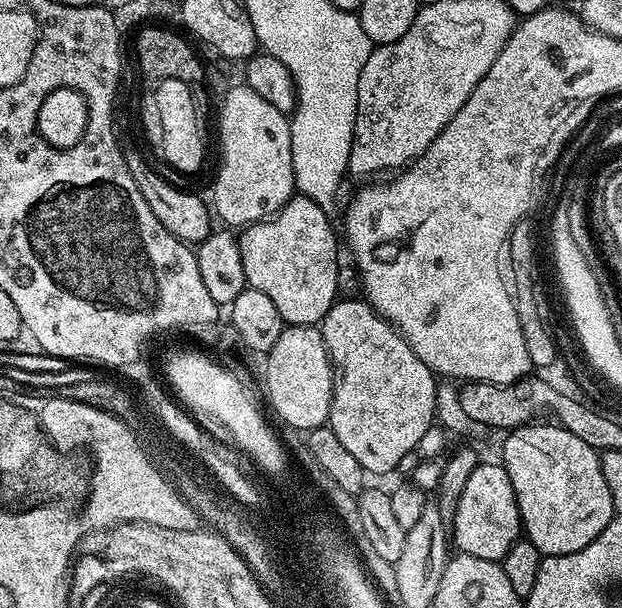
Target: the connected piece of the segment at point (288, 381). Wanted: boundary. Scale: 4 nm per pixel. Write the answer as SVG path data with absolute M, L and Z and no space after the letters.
M290 325L279 335L275 347L264 358L265 393L281 421L293 429L317 429L329 420L333 402L333 368L320 328Z

